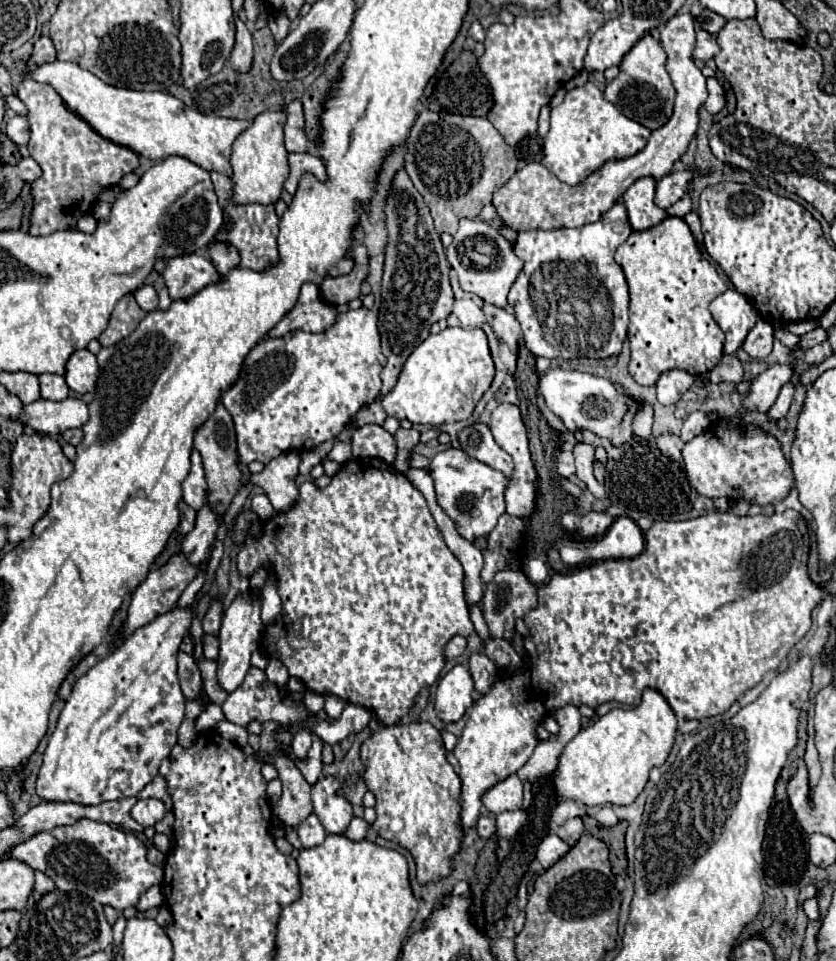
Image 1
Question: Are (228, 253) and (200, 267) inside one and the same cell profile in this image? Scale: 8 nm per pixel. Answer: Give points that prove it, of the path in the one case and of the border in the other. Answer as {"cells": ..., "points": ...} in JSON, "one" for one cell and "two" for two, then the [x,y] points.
{"cells":"two","points":[[206,255],[208,259],[211,259],[213,266],[215,266],[215,268],[219,271],[219,274],[222,277]]}

